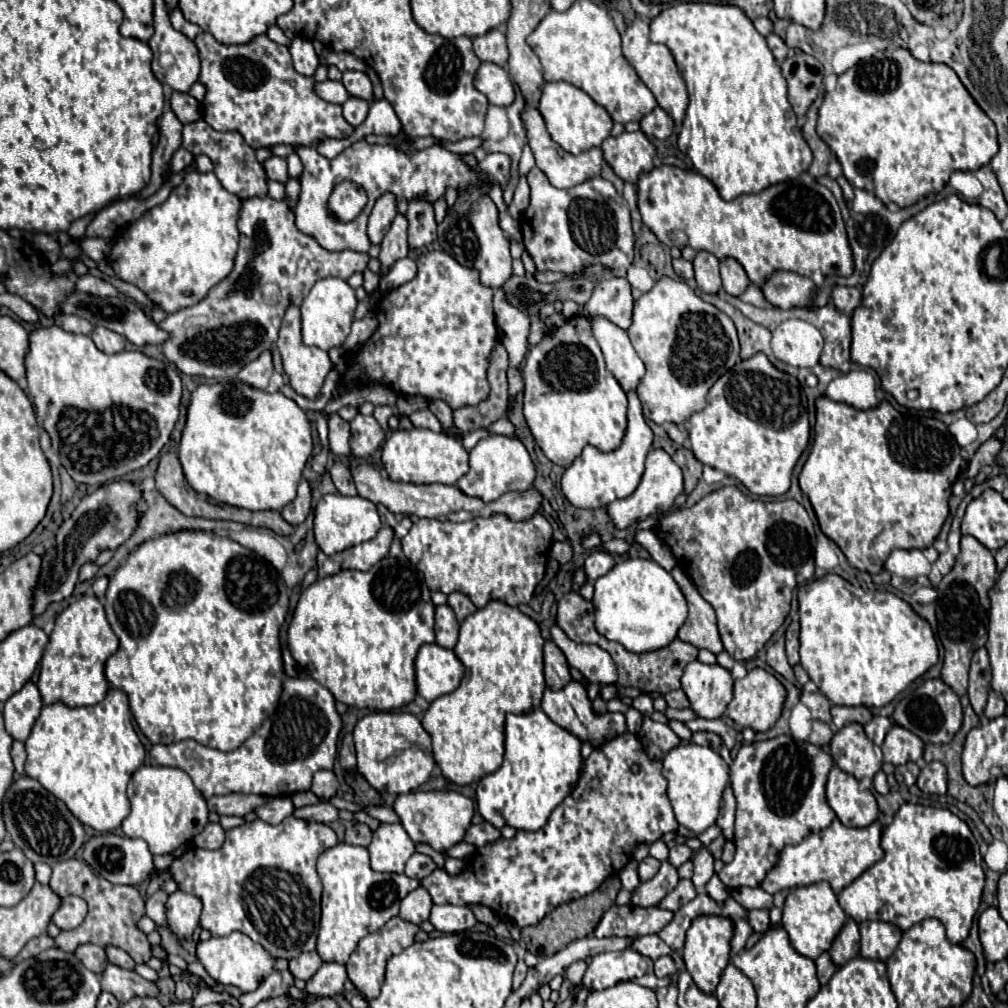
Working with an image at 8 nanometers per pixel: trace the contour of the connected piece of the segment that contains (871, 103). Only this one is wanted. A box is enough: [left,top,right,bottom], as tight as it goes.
[816,48,998,208]

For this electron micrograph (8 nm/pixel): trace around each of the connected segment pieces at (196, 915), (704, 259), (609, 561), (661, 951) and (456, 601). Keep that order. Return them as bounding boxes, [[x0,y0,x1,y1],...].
[[166,890,202,936],[694,252,722,294],[584,552,614,582],[630,934,672,960],[448,592,476,622]]

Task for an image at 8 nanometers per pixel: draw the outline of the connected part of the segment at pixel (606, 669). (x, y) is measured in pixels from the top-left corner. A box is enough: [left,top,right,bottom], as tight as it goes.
[550,624,616,684]

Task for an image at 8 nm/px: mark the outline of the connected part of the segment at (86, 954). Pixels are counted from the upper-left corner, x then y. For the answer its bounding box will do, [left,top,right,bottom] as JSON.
[74,944,108,974]

